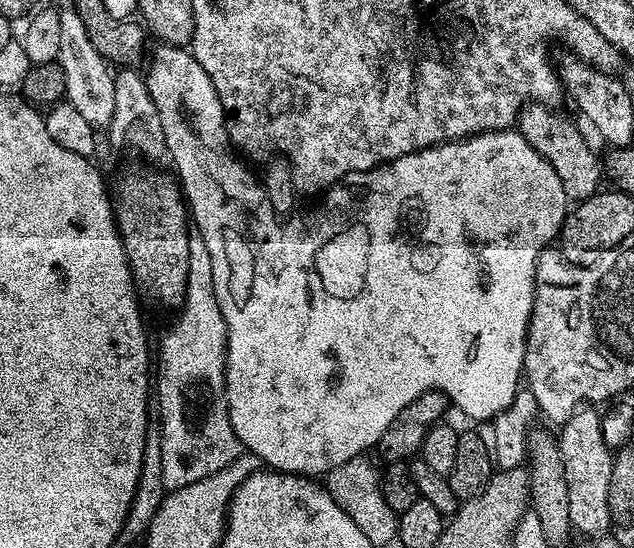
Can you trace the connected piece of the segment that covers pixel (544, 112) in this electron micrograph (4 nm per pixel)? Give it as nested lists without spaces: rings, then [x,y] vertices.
[[[527,103],[518,110],[516,122],[517,132],[528,142],[536,152],[548,163],[552,163],[552,171],[560,178],[560,187],[564,187],[567,198],[577,203],[586,200],[592,194],[599,192],[601,181],[604,181],[604,169],[600,157],[590,150],[586,137],[569,121],[549,105]]]

